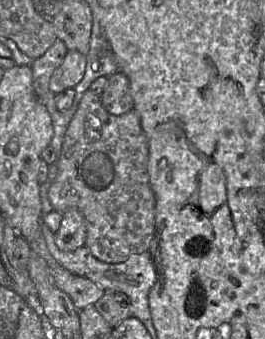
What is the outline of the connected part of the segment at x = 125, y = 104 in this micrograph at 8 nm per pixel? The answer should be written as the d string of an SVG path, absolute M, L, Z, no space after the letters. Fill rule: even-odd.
M119 70L108 76L100 98L104 108L112 115L126 114L134 107L129 79Z

